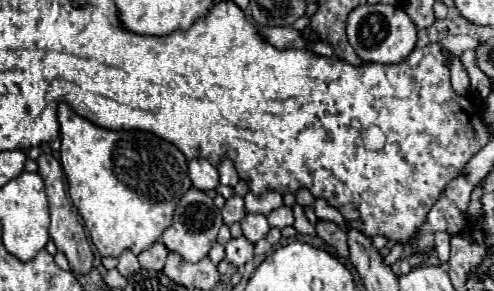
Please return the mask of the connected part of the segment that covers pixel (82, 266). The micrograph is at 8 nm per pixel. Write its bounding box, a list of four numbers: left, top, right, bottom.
[38,154,94,274]

